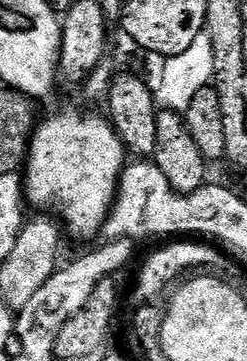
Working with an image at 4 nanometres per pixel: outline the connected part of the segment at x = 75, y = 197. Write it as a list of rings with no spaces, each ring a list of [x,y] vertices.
[[[63,110],[60,114],[55,114],[52,118],[47,118],[38,123],[35,127],[35,134],[31,137],[31,148],[27,151],[27,160],[25,163],[25,171],[27,170],[27,178],[25,174],[25,198],[28,203],[31,202],[35,206],[40,206],[40,211],[55,212],[51,210],[60,210],[63,213],[61,217],[62,225],[75,238],[91,238],[95,233],[102,231],[107,225],[107,215],[110,214],[112,206],[115,204],[115,195],[119,188],[119,180],[125,169],[125,161],[123,162],[123,154],[125,155],[125,147],[119,134],[115,131],[114,126],[106,117],[98,118],[95,114],[78,114],[75,110]]]

